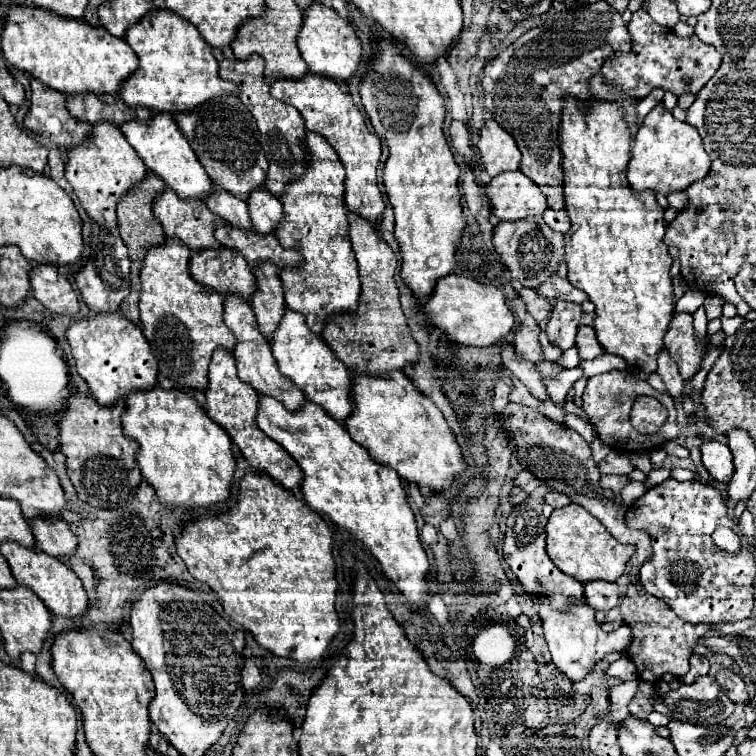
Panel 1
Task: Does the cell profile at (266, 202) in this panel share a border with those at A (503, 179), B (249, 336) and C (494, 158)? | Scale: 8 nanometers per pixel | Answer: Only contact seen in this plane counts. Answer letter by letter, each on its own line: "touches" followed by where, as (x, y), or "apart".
A: apart
B: apart
C: apart

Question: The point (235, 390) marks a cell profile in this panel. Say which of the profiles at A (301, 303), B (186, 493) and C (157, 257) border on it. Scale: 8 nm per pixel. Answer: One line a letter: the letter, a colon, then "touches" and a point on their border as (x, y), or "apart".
A: apart
B: touches (218, 425)
C: touches (210, 362)

